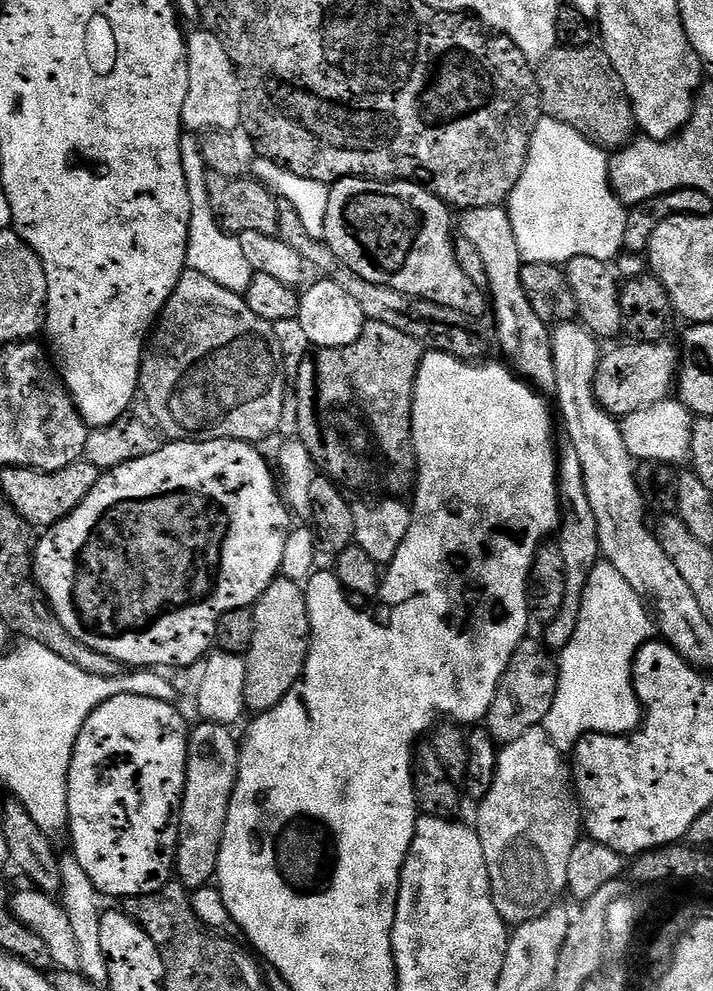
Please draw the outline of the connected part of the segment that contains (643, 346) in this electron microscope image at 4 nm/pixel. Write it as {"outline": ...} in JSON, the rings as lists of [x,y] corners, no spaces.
{"outline":[[[624,342],[613,352],[600,357],[593,390],[597,402],[615,418],[634,414],[654,402],[662,402],[673,395],[678,380],[678,352],[665,342]]]}

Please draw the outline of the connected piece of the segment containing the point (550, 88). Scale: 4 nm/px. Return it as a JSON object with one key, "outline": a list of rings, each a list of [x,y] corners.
{"outline":[[[558,46],[537,67],[541,113],[577,130],[592,144],[618,150],[631,141],[636,118],[621,79],[609,56],[598,46],[566,48]]]}

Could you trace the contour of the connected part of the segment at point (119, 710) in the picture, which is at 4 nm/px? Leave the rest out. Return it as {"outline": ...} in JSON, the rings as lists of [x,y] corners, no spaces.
{"outline":[[[134,694],[115,696],[92,711],[90,718],[86,718],[86,722],[76,739],[70,762],[70,774],[68,775],[68,826],[66,832],[67,835],[72,835],[71,855],[75,856],[82,866],[82,870],[86,870],[90,882],[94,882],[94,886],[105,897],[128,896],[127,898],[135,898],[145,896],[148,892],[157,892],[159,888],[163,888],[173,879],[178,813],[180,800],[184,797],[186,766],[188,765],[188,734],[190,731],[190,724],[184,721],[183,714],[176,707],[175,703],[167,704],[158,698],[146,698]]]}

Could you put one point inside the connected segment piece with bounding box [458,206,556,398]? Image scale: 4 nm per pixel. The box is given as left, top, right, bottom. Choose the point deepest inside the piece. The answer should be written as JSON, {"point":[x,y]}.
{"point":[525,340]}

